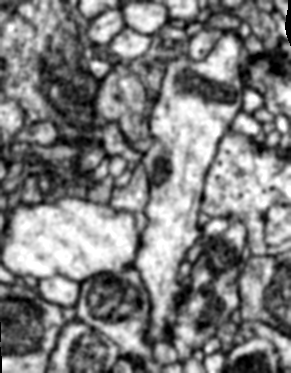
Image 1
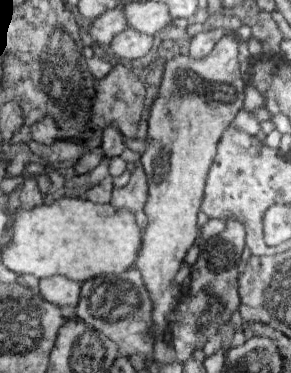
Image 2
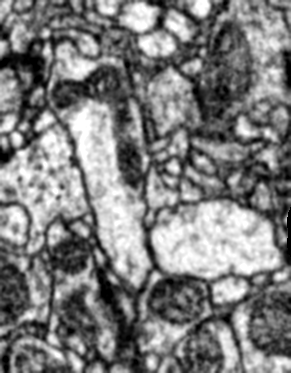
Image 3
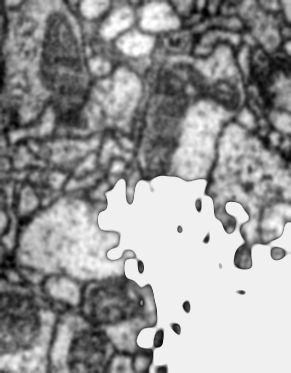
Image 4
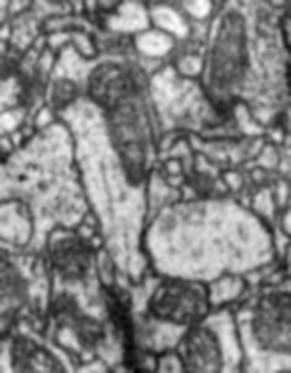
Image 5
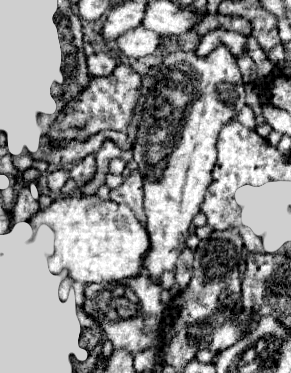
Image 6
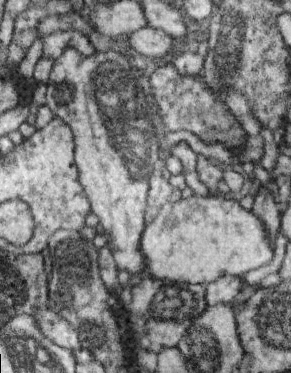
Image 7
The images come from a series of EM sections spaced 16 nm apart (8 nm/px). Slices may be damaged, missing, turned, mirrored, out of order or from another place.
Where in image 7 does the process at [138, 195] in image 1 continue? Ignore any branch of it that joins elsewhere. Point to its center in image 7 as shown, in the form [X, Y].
[160, 193]

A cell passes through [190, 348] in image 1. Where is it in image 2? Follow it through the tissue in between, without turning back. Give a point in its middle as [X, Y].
[212, 300]

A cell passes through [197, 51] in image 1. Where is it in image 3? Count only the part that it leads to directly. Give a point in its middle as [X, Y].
[87, 45]

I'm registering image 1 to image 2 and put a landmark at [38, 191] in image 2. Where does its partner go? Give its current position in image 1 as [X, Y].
[38, 191]

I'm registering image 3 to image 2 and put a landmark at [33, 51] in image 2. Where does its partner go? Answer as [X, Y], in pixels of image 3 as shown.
[257, 51]

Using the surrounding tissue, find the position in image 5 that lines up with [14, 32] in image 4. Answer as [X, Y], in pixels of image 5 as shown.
[276, 32]

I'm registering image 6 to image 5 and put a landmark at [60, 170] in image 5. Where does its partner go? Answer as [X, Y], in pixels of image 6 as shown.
[230, 170]

